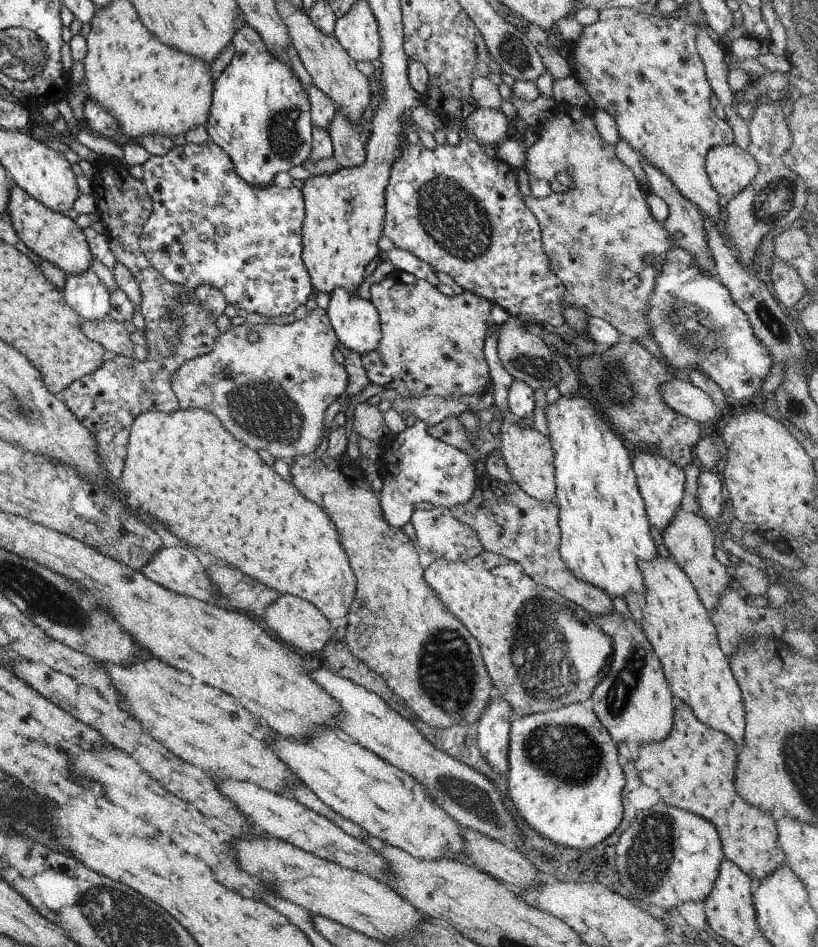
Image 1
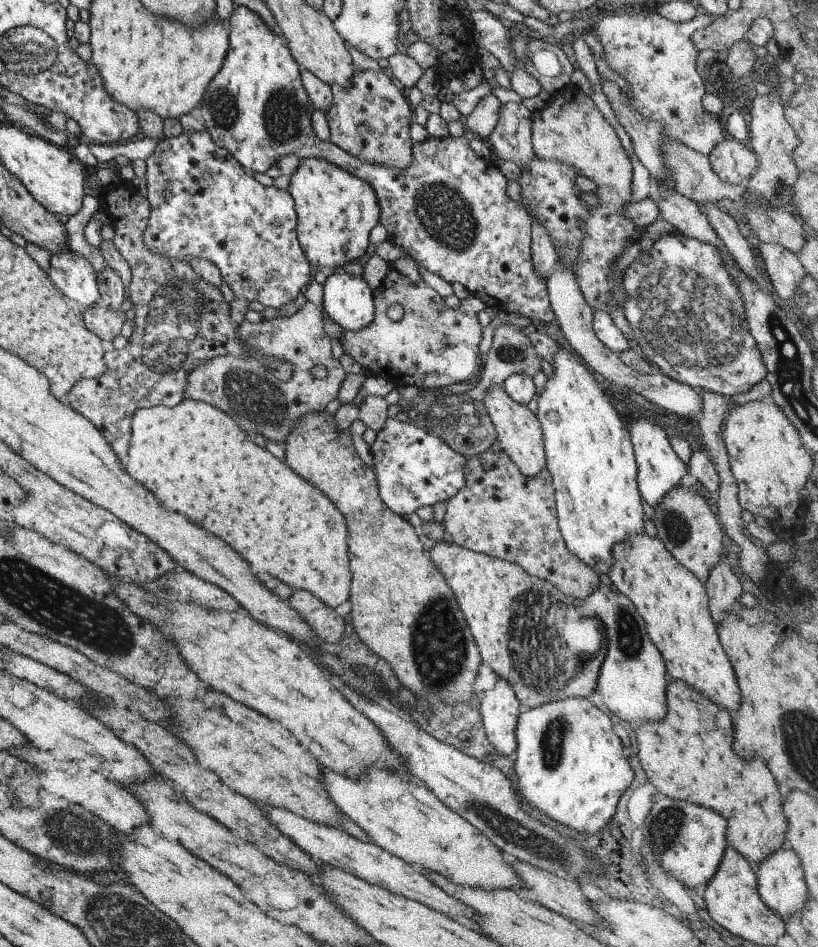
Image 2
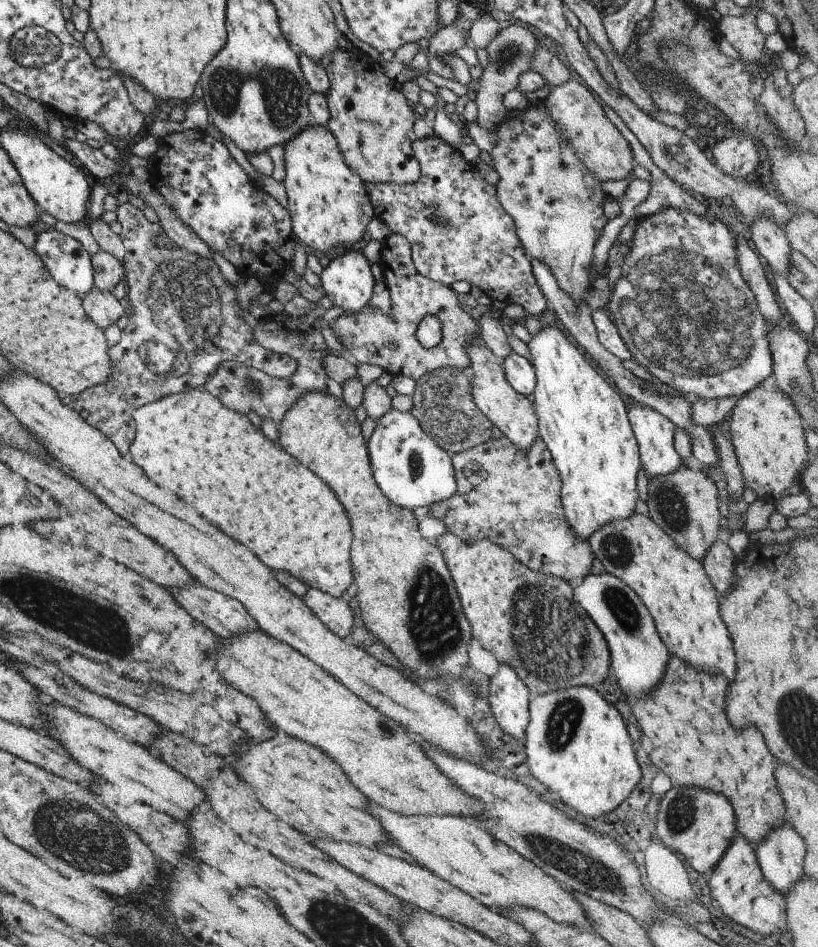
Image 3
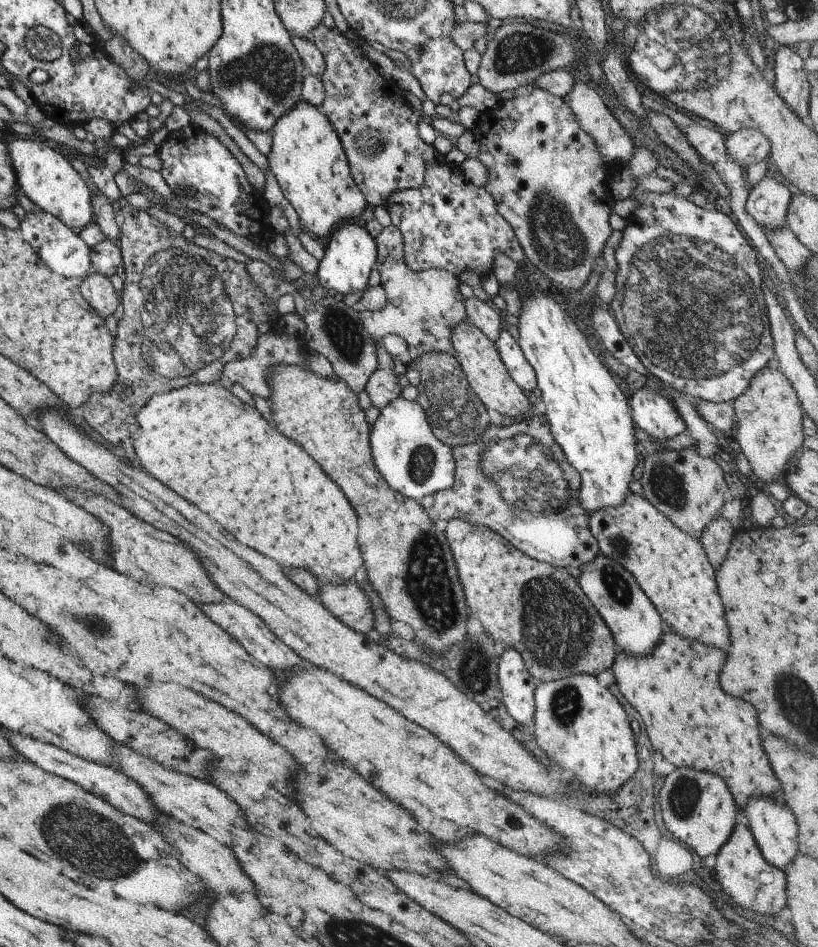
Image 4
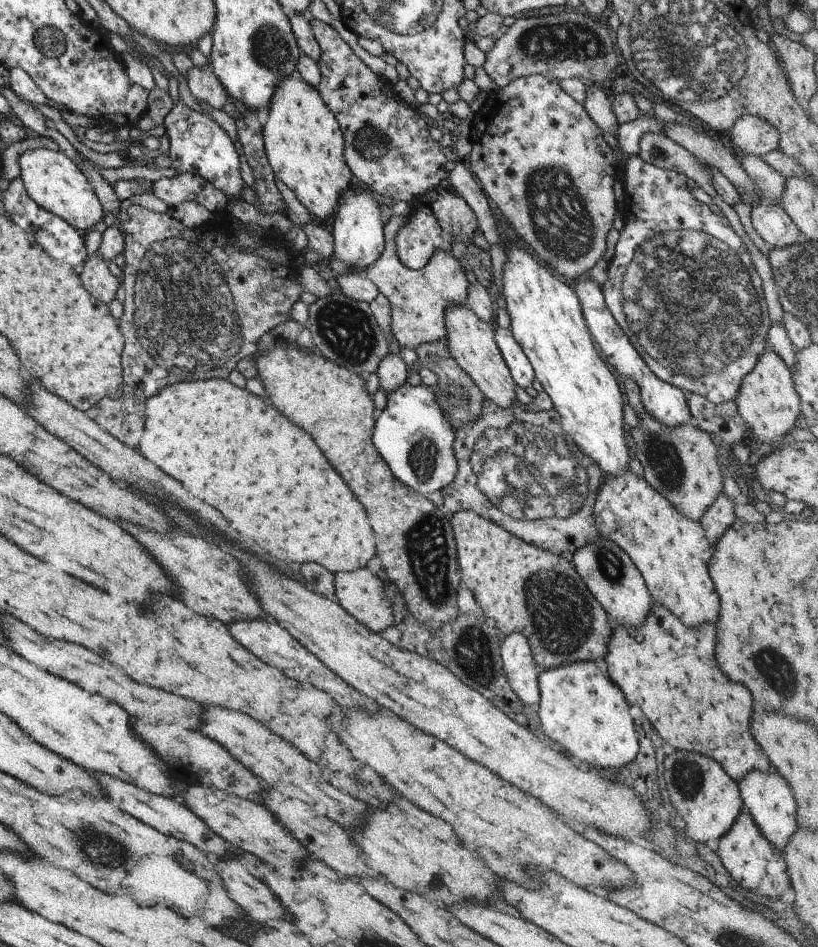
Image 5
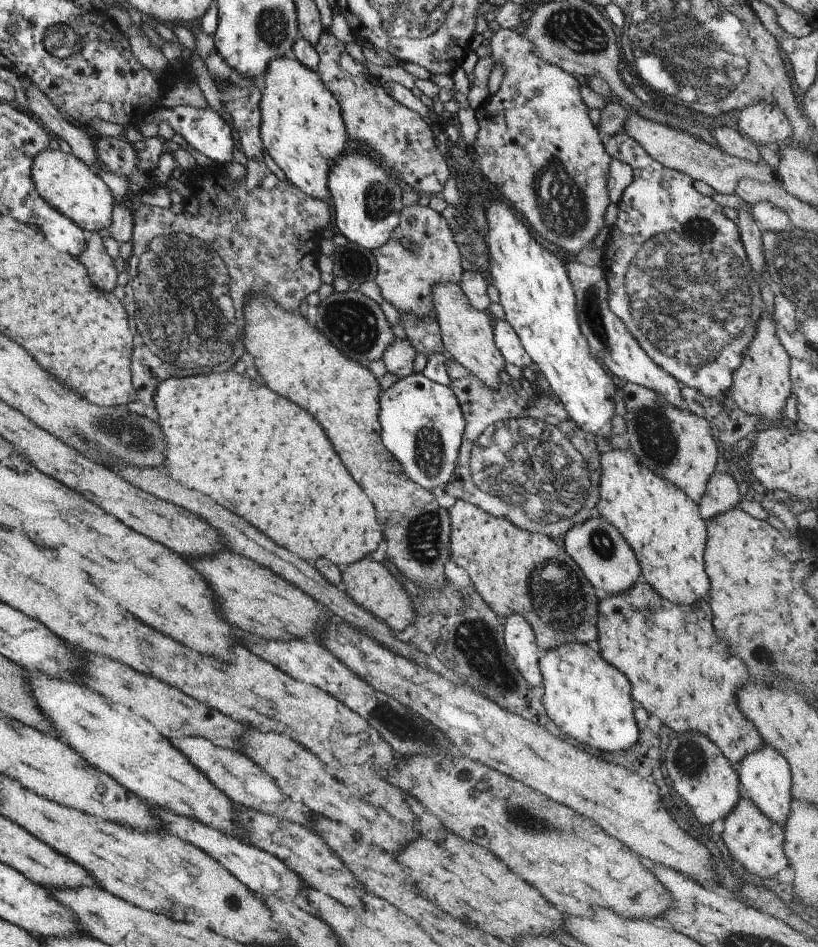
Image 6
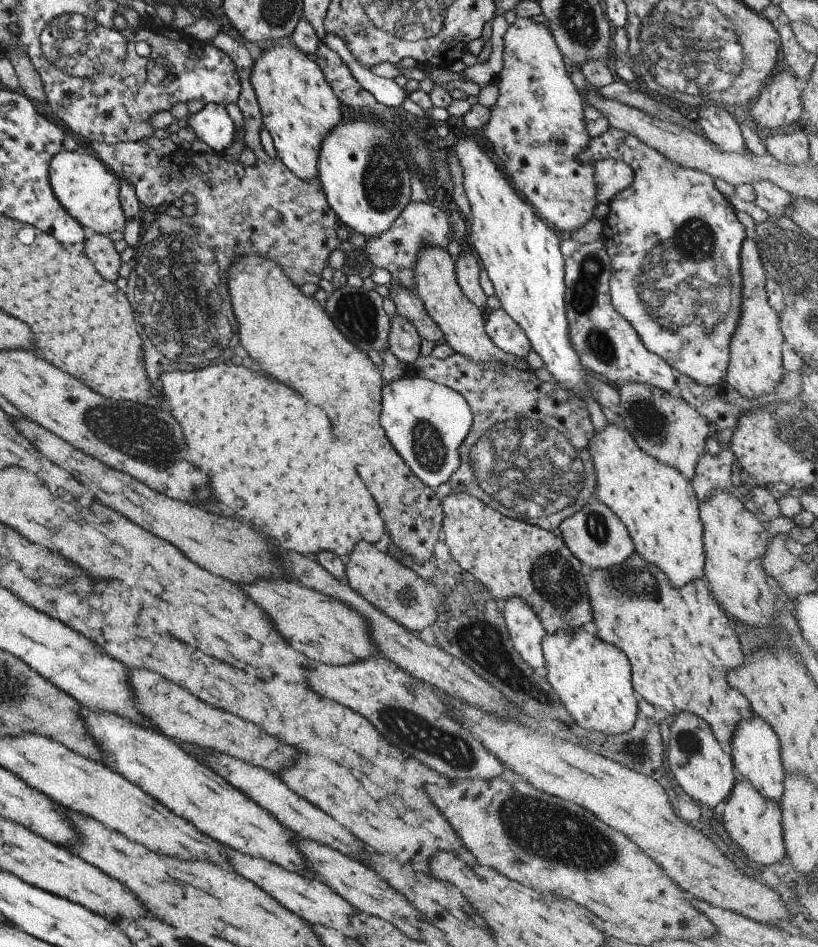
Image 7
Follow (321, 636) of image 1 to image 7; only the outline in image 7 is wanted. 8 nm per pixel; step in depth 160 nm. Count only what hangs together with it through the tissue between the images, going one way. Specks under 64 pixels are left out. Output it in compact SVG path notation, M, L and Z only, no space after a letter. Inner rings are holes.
M367 541L357 542L353 550L344 557L345 582L351 590L358 592L370 605L392 618L405 630L418 634L425 626L431 626L436 621L441 592L431 581L419 577L415 571L405 567L396 558L386 552L377 550L374 544ZM427 584L426 594L423 588Z

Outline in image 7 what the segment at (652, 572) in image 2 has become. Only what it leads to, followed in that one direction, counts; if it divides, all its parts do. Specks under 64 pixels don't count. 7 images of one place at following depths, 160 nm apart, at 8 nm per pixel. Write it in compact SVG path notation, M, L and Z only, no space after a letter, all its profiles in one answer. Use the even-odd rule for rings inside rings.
M619 420L595 432L586 449L592 458L595 496L625 525L634 550L658 566L675 588L703 578L702 524L691 483L676 468L643 452Z

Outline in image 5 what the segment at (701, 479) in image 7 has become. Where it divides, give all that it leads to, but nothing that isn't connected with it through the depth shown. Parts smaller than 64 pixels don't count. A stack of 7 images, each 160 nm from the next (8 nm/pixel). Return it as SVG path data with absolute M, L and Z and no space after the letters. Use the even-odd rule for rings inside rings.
M719 494L698 520L710 546L721 536L721 533L735 520L732 500L725 494Z

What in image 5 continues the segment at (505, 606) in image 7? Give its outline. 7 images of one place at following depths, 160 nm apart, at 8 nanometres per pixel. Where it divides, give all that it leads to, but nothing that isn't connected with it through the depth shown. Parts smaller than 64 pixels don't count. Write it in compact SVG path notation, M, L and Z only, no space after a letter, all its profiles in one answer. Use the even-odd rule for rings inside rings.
M509 633L500 643L505 678L511 690L525 702L537 704L540 699L537 677L539 668L531 656L524 634Z

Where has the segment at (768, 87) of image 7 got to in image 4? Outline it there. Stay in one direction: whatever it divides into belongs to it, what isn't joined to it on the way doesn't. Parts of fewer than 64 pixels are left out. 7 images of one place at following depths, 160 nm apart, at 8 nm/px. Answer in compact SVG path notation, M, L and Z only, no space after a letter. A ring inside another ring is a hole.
M742 127L733 131L724 140L726 151L745 170L747 164L761 162L770 154L768 138L757 129Z

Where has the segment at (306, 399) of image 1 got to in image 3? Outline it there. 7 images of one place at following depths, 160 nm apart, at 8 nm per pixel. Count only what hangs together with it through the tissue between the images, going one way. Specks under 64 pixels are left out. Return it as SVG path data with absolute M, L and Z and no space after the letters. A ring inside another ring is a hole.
M314 311L309 315L302 317L292 318L284 312L281 312L275 316L271 316L265 320L259 320L256 326L252 329L252 335L254 336L254 344L262 346L265 350L285 354L289 358L292 358L296 362L295 370L286 378L270 377L264 372L257 370L256 368L242 365L241 363L235 363L230 361L222 362L217 370L205 381L202 386L203 389L209 391L215 398L221 401L226 407L231 410L237 411L241 414L246 414L249 410L252 410L259 416L259 418L270 418L278 430L278 422L281 420L283 413L296 401L296 398L307 391L321 391L326 392L325 381L327 376L323 368L324 357L328 354L325 341L320 333L320 327L318 320L316 320L318 311Z

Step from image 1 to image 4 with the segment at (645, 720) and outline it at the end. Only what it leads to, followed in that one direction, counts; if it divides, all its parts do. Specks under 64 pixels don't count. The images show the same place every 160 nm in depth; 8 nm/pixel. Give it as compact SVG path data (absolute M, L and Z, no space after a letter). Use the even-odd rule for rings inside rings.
M597 553L590 561L582 564L578 585L610 630L618 652L644 656L657 644L665 625L633 575L615 559Z

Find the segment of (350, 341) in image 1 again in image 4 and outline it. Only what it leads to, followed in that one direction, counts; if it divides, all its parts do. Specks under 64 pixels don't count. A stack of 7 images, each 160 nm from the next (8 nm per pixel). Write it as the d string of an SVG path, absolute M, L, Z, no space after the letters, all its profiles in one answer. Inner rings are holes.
M355 221L345 222L334 230L324 249L323 258L318 262L316 270L317 278L321 287L335 290L338 297L353 292L363 292L367 288L368 276L374 269L376 260L376 243L367 234L367 230Z

